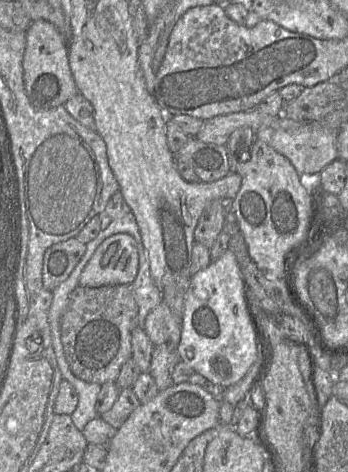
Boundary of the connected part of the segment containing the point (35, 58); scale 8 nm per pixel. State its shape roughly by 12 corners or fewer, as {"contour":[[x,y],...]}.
{"contour":[[31,21],[23,54],[26,94],[37,109],[78,92],[68,42]]}

